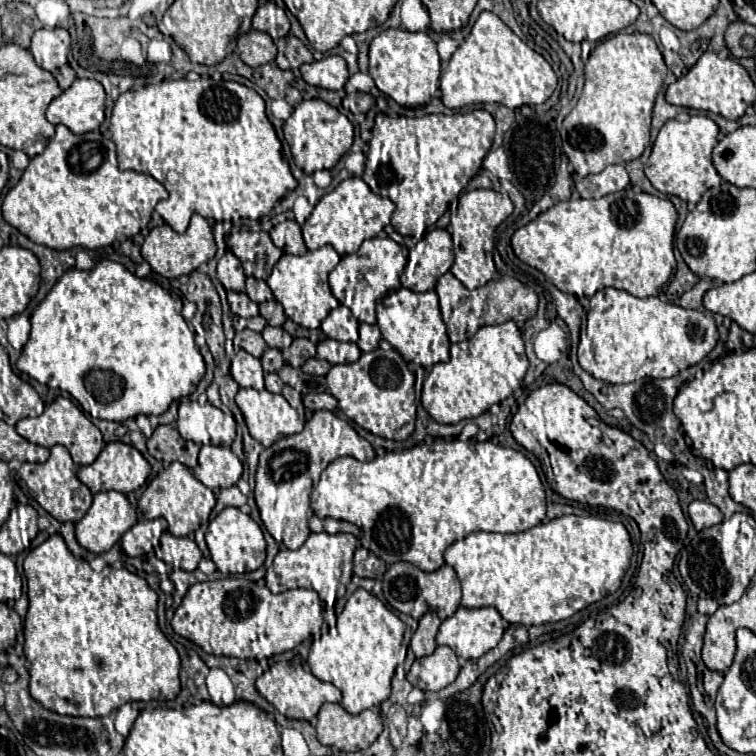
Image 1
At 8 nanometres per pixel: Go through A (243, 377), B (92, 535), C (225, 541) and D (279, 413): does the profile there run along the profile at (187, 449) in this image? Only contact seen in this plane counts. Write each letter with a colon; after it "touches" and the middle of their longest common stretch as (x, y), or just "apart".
A: apart
B: apart
C: apart
D: apart

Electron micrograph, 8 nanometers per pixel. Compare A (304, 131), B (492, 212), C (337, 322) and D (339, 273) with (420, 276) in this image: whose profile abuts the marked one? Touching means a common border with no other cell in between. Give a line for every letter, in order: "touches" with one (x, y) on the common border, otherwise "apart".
A: apart
B: touches (453, 247)
C: apart
D: touches (406, 257)

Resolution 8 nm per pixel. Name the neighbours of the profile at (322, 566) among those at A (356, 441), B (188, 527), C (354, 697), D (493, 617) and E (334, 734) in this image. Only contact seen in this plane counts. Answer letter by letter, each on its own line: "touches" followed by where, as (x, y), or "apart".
A: touches (298, 547)
B: apart
C: touches (343, 606)
D: apart
E: apart

